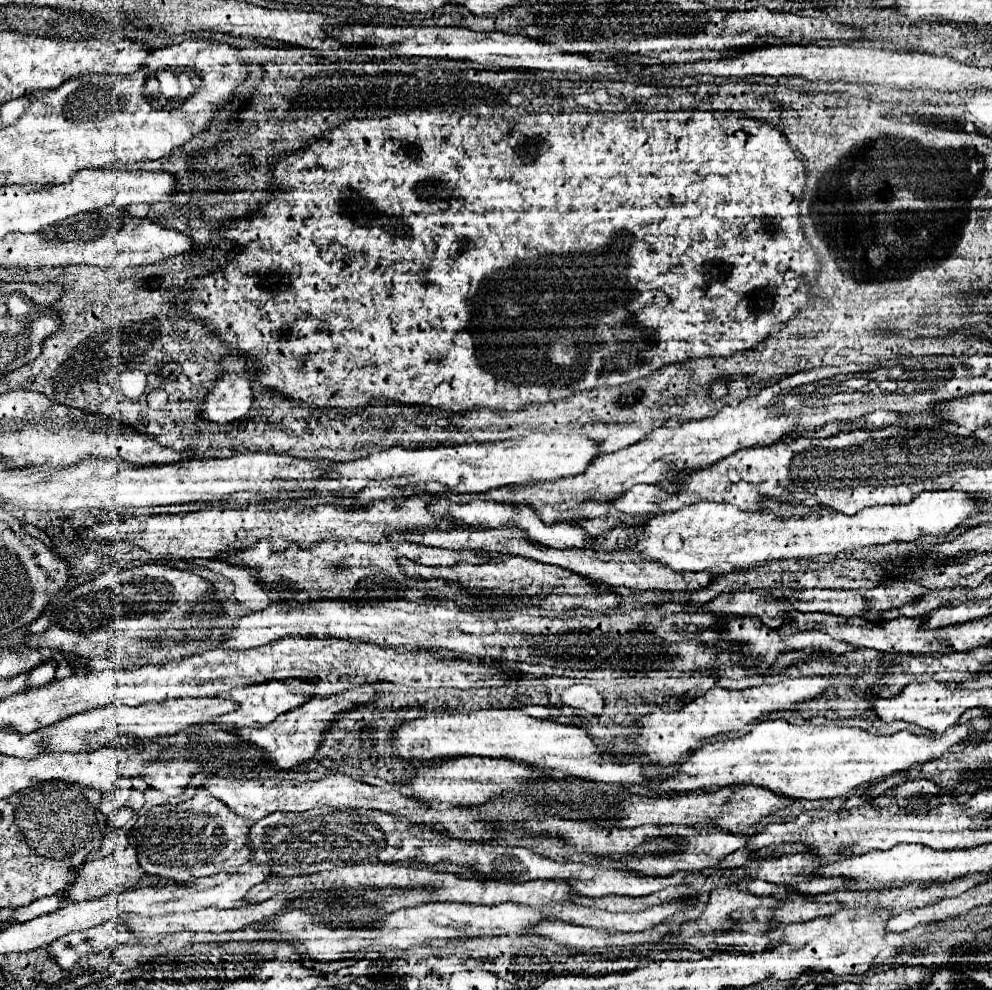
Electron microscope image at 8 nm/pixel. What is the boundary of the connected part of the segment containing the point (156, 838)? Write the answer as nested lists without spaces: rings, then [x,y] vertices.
[[[202,787],[184,803],[158,805],[140,815],[128,831],[128,843],[136,849],[138,861],[146,873],[158,875],[158,865],[174,867],[176,863],[220,863],[246,845],[252,821],[230,811],[220,799],[208,795]]]

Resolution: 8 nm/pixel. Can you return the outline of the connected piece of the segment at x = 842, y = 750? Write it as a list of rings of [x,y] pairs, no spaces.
[[[764,721],[756,725],[756,731],[746,733],[740,739],[724,741],[724,743],[708,743],[696,749],[688,759],[688,775],[684,775],[684,787],[672,787],[674,793],[684,793],[692,789],[708,789],[708,787],[728,787],[736,783],[748,783],[766,787],[774,793],[794,797],[794,799],[832,799],[844,797],[846,793],[874,783],[876,779],[888,777],[892,773],[910,769],[918,763],[928,763],[932,759],[942,757],[954,746],[966,741],[965,727],[950,727],[940,737],[916,735],[910,731],[898,731],[894,735],[876,735],[858,727],[798,727],[788,721]]]

